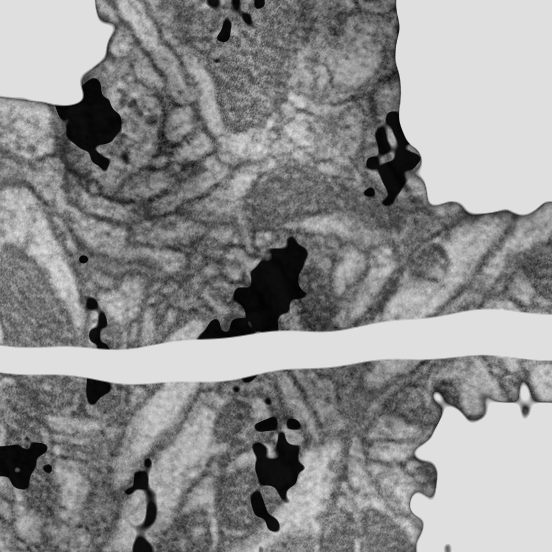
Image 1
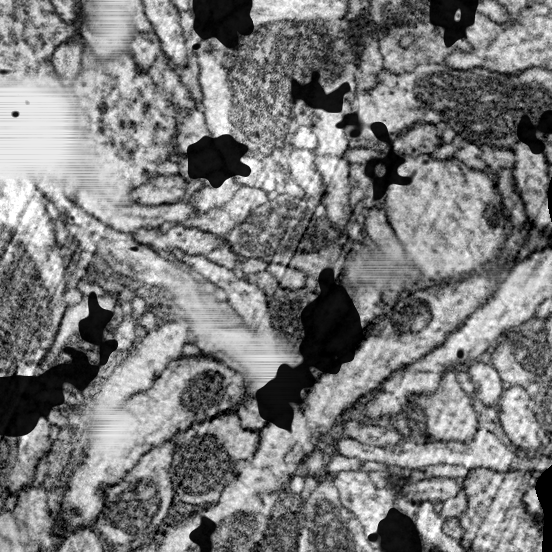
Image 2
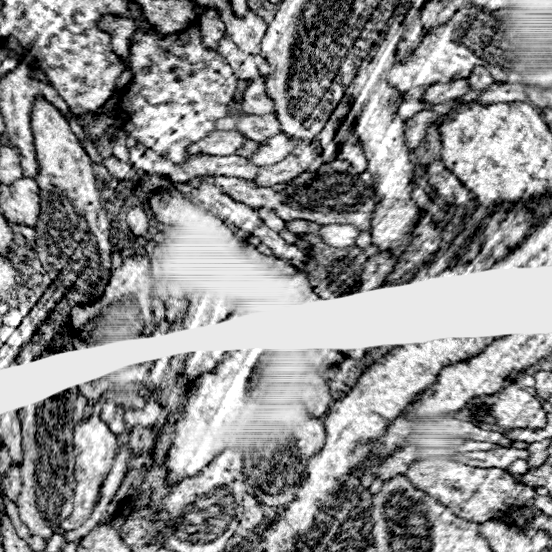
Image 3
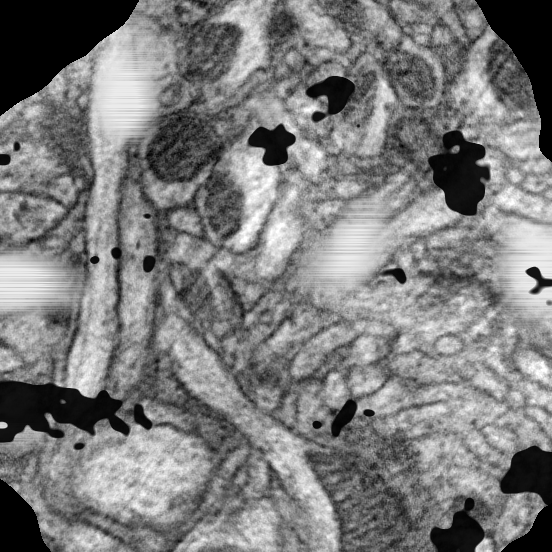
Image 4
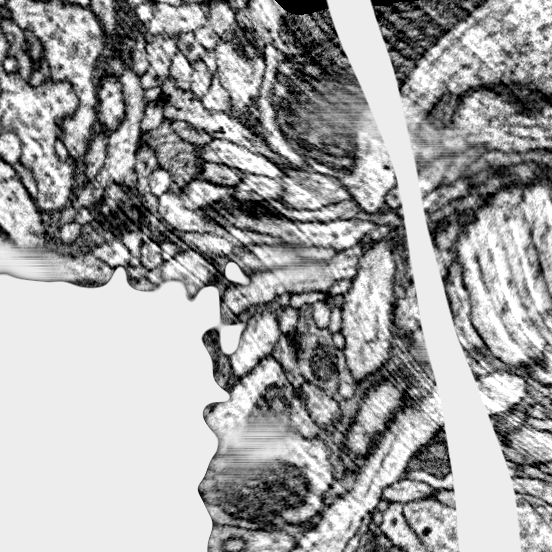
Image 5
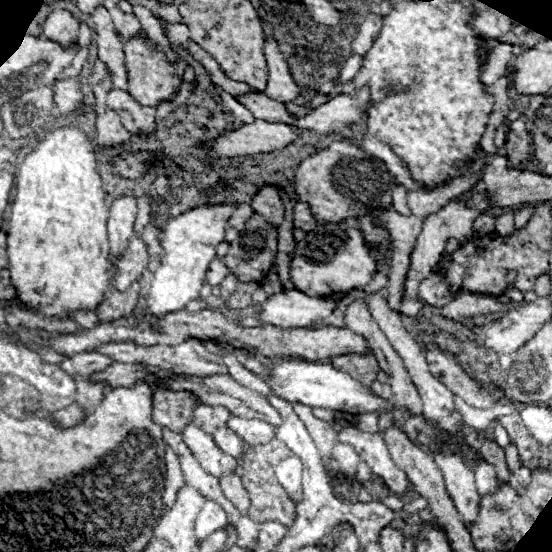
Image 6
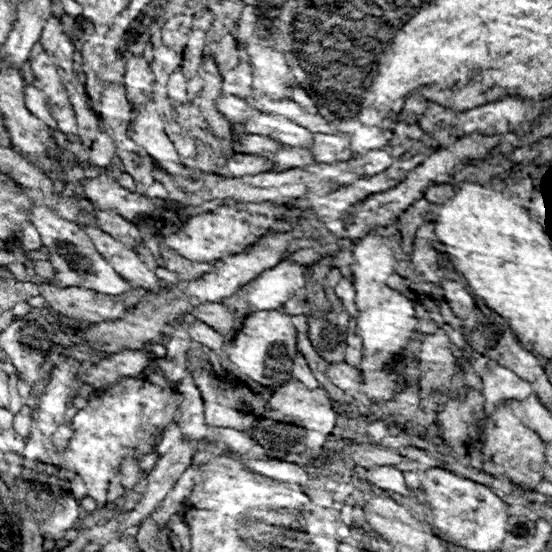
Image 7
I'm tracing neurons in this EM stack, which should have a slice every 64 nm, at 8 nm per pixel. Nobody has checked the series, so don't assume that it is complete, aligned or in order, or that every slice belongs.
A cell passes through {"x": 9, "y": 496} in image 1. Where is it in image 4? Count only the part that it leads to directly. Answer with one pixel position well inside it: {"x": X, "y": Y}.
{"x": 407, "y": 12}

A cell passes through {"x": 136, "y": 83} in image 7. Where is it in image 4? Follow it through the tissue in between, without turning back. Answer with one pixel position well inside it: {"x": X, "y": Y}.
{"x": 534, "y": 366}

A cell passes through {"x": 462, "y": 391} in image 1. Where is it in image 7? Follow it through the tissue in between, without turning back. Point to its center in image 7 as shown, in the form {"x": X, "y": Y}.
{"x": 509, "y": 450}

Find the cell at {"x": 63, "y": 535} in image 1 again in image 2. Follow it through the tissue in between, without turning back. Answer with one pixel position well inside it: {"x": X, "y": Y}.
{"x": 31, "y": 501}

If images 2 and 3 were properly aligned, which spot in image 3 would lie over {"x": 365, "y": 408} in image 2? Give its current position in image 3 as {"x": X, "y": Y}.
{"x": 427, "y": 399}

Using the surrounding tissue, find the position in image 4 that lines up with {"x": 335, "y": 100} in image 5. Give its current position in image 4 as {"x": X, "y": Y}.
{"x": 367, "y": 534}

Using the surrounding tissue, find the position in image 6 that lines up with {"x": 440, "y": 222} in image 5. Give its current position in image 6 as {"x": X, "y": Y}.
{"x": 113, "y": 333}

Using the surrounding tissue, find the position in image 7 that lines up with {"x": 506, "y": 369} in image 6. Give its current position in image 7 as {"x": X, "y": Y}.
{"x": 59, "y": 333}

